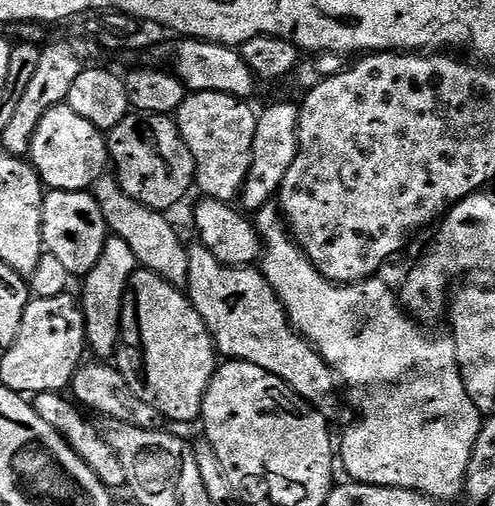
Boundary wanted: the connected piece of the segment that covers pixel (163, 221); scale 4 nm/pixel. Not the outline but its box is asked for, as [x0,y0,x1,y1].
[94,175,190,287]

